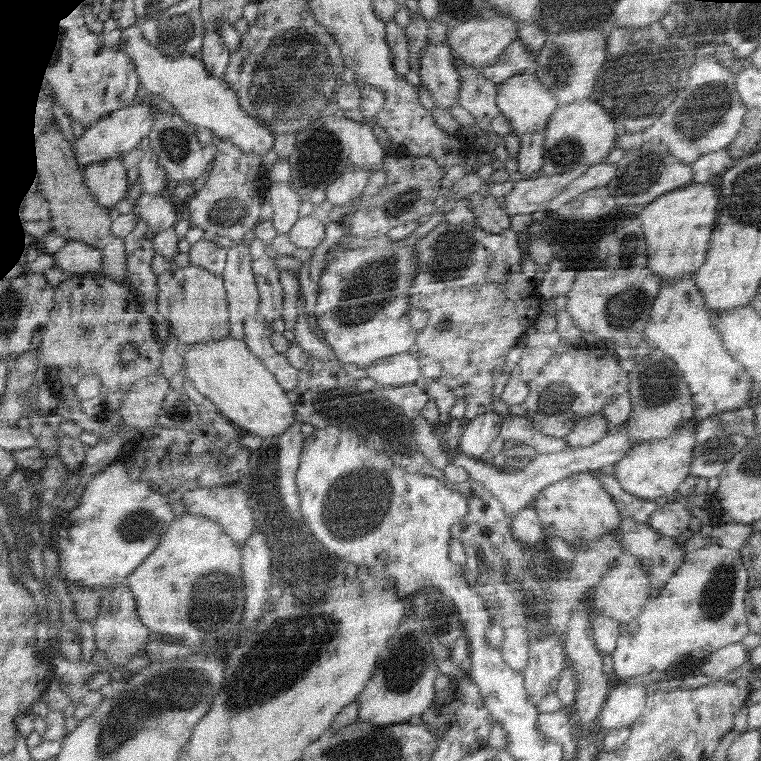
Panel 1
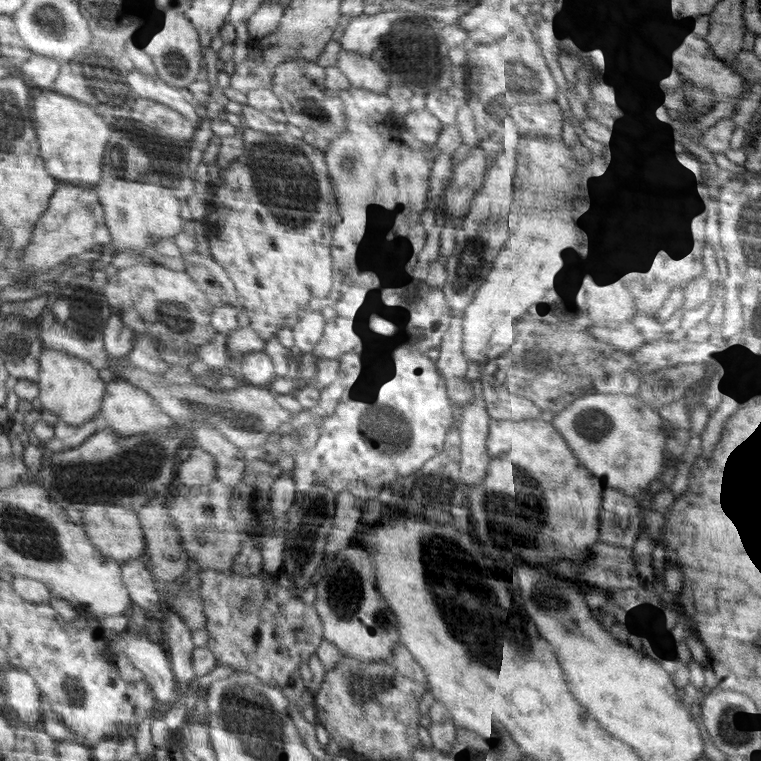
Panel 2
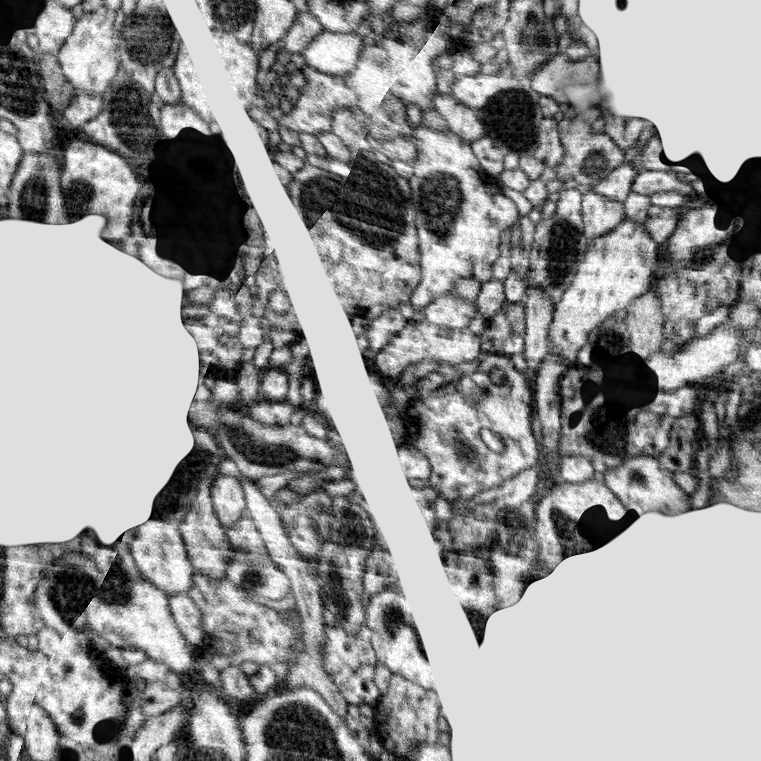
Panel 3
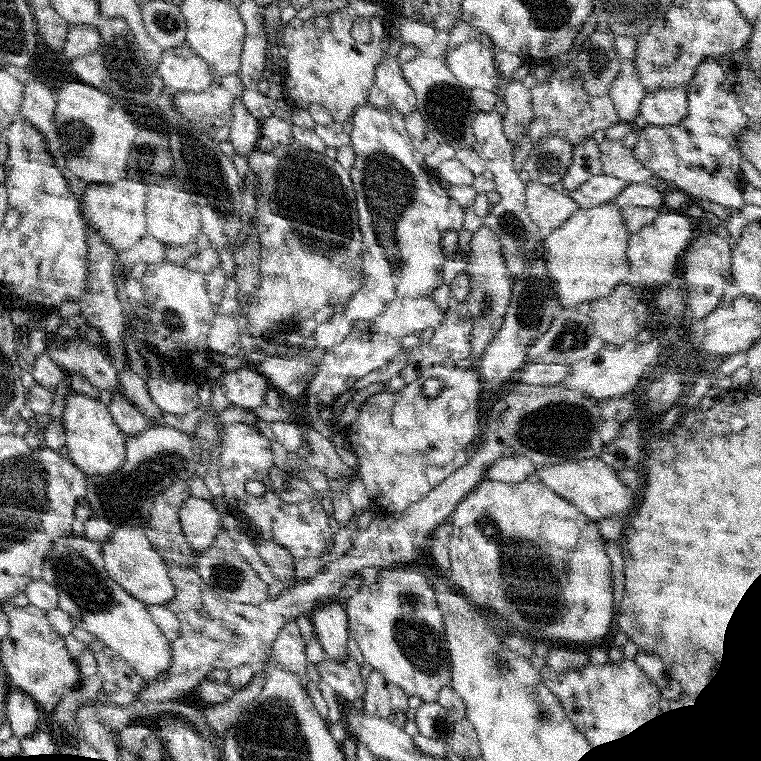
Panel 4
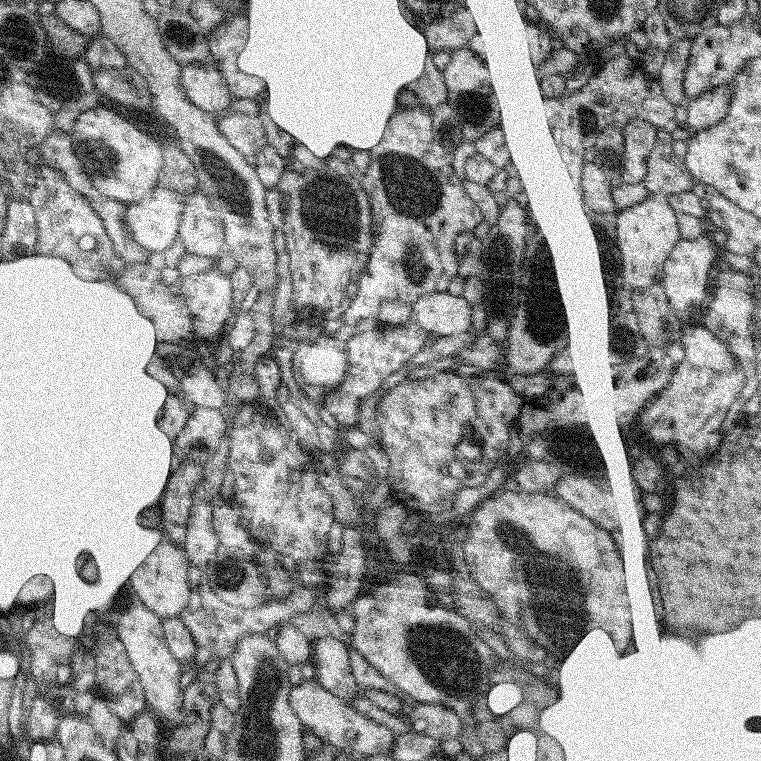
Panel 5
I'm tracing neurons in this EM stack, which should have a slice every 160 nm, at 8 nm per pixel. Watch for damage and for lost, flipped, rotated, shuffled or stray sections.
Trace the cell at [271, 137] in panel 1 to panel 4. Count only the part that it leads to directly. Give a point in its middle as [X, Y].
[473, 65]

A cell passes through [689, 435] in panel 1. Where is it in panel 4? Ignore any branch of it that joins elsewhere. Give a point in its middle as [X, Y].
[95, 442]

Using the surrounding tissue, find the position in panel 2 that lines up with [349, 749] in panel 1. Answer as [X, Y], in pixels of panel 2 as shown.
[387, 684]

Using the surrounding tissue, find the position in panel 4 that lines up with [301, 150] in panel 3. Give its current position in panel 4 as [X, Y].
[283, 121]

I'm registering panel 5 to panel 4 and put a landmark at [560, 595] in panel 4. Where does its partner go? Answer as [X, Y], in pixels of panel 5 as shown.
[585, 608]

